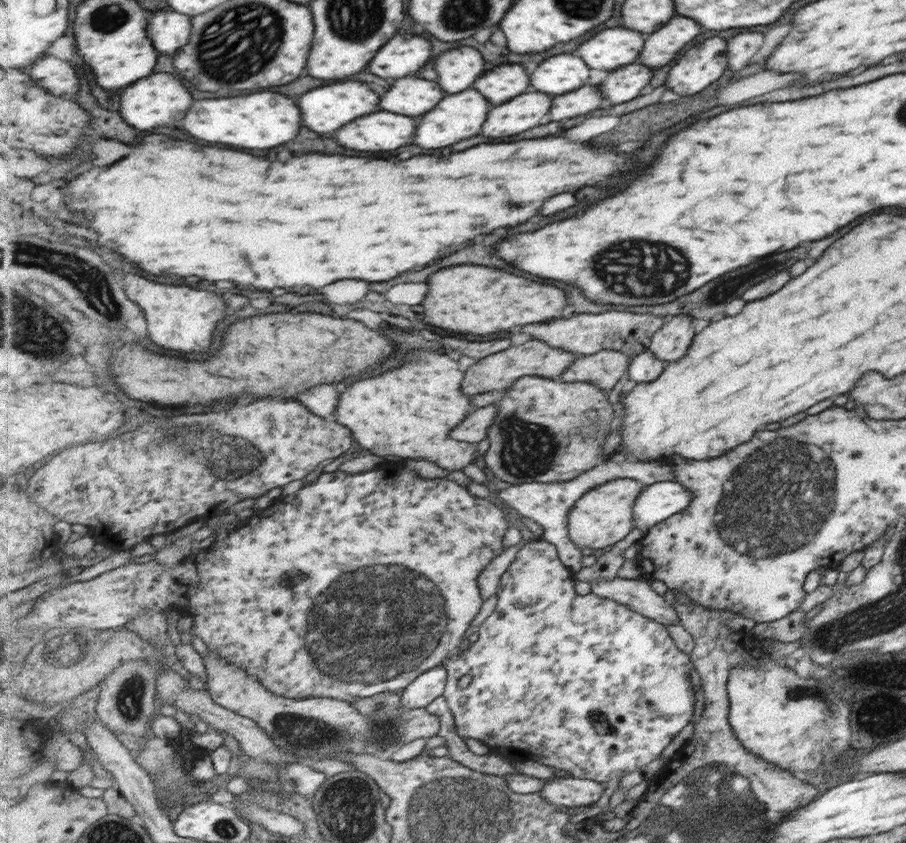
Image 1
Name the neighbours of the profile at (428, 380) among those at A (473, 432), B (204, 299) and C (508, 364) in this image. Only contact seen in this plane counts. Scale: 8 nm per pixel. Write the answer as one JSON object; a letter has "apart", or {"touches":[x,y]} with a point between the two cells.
{"A":{"touches":[458,426]},"B":"apart","C":{"touches":[461,386]}}

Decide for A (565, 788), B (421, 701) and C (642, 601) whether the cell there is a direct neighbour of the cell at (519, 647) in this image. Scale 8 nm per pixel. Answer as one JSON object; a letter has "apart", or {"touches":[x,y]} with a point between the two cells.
{"A":{"touches":[588,779]},"B":{"touches":[446,677]},"C":{"touches":[629,607]}}

